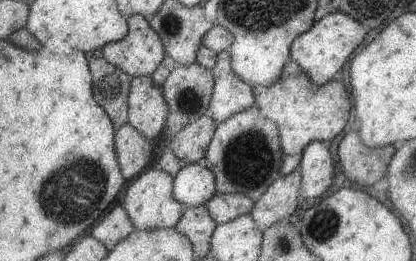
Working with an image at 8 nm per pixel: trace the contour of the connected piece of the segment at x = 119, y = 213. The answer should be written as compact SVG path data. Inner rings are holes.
M113 206L107 211L107 216L97 220L88 233L103 244L113 244L123 240L134 228L131 221L121 206Z

